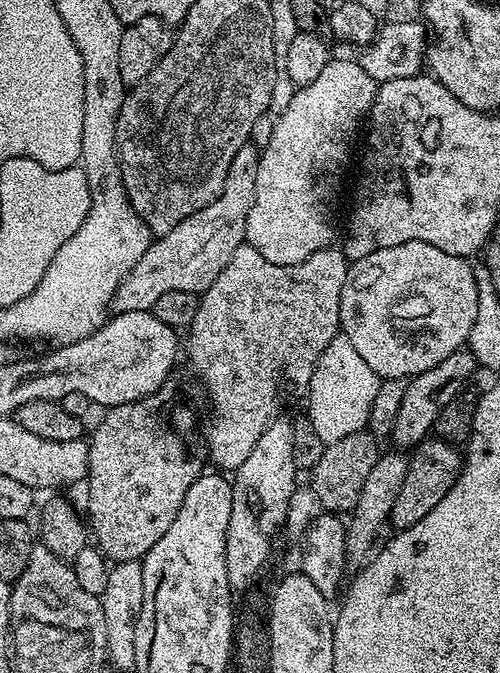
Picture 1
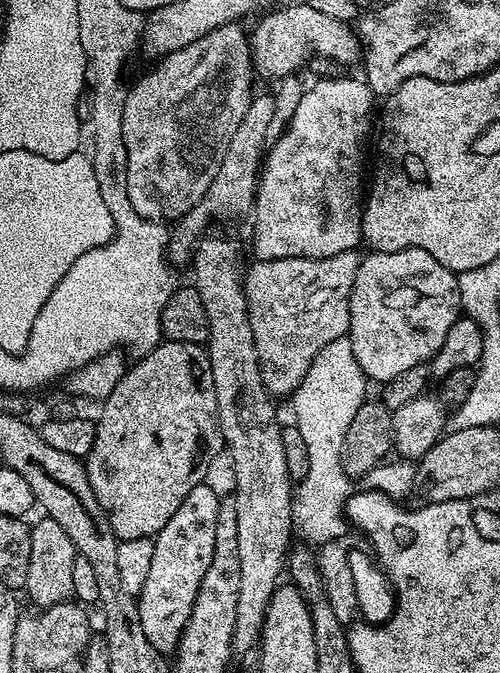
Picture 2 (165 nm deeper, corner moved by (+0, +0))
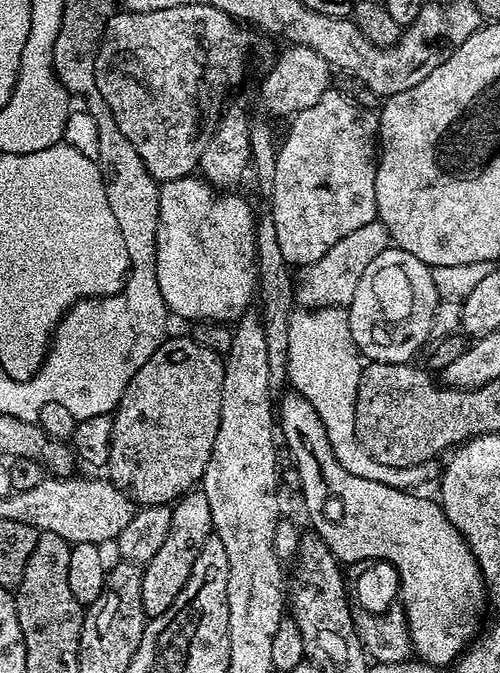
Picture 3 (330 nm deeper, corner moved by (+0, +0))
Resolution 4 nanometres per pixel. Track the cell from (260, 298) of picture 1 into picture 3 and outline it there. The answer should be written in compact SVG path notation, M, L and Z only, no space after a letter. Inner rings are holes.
M379 219L371 220L366 226L358 226L358 230L346 234L318 262L303 265L300 278L295 281L295 299L305 308L330 308L347 306L354 298L354 290L358 290L358 281L362 279L362 270L378 258L390 246L390 237L386 226Z

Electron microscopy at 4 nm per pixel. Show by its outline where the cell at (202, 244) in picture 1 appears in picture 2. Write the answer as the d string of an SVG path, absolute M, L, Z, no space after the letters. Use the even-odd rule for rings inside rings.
M258 94L253 97L246 110L246 118L242 118L242 126L238 126L238 131L230 140L230 150L226 150L222 166L218 166L218 178L214 178L203 200L197 202L185 216L180 217L178 223L171 229L166 256L173 265L189 263L198 241L205 235L204 227L207 226L208 220L228 220L239 212L253 211L256 185L260 182L262 165L266 157L266 126L273 120L275 109L275 99L271 95Z

